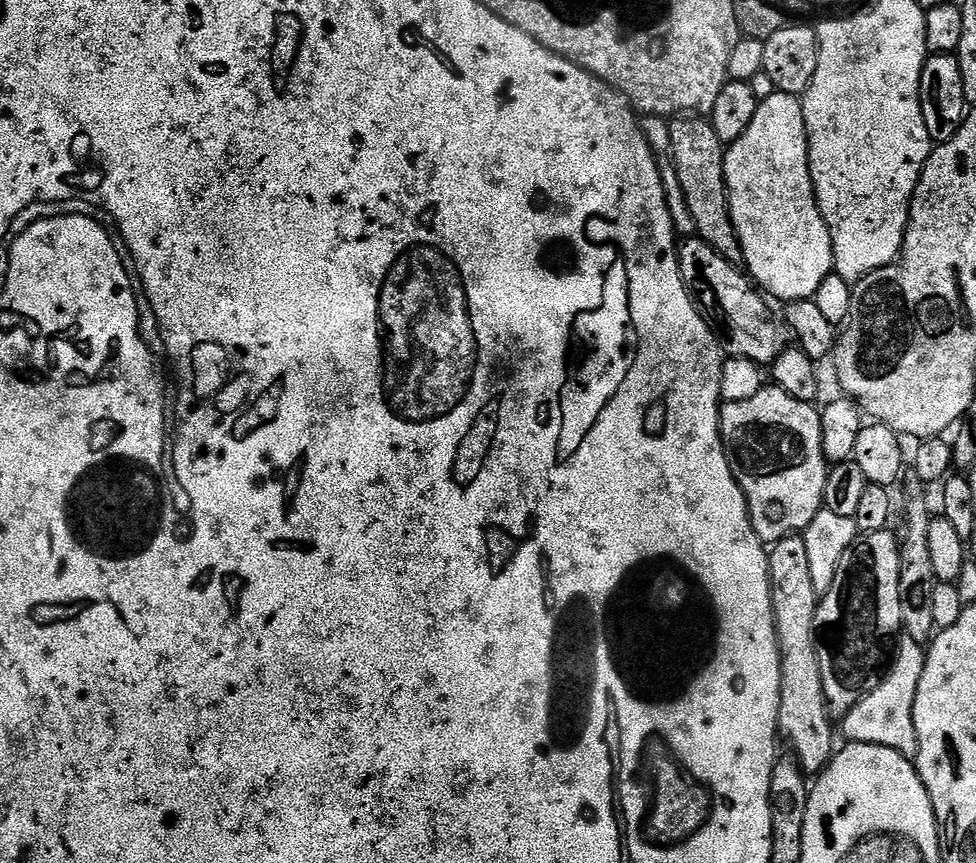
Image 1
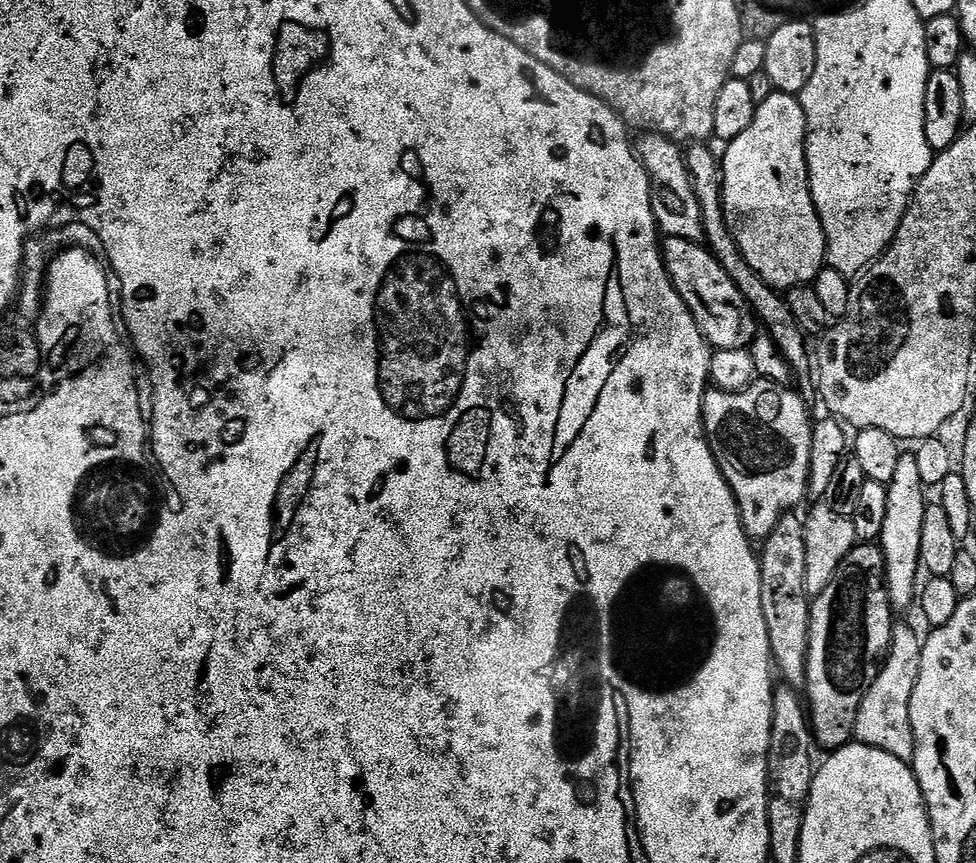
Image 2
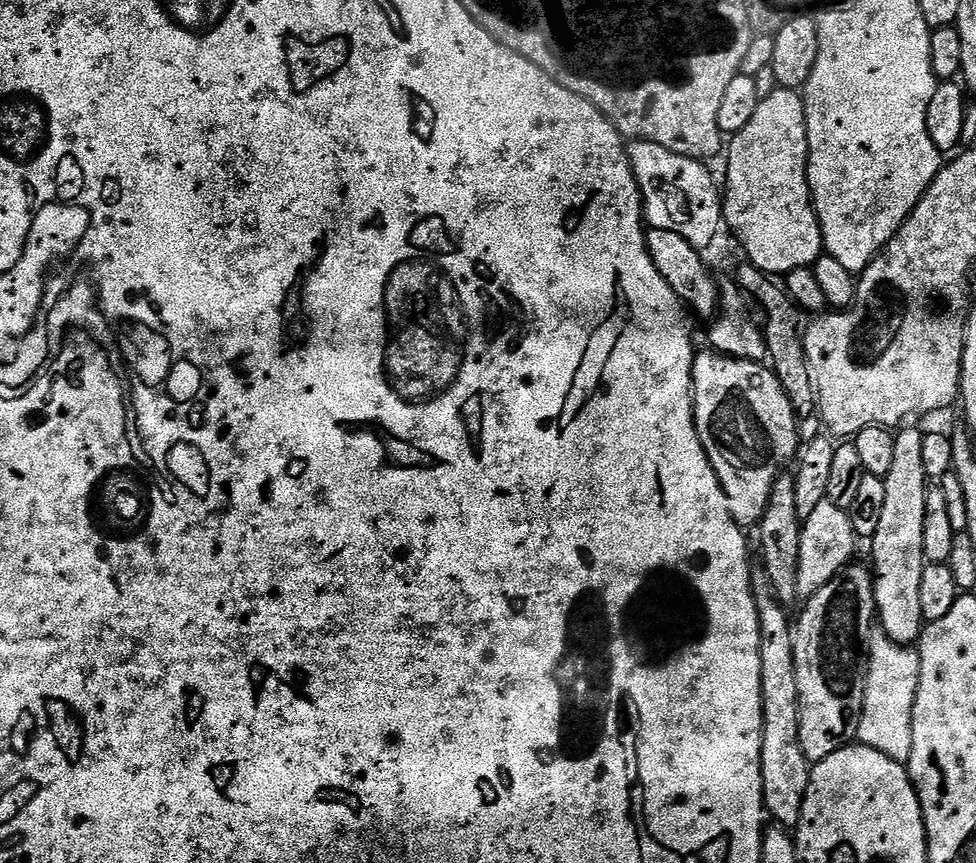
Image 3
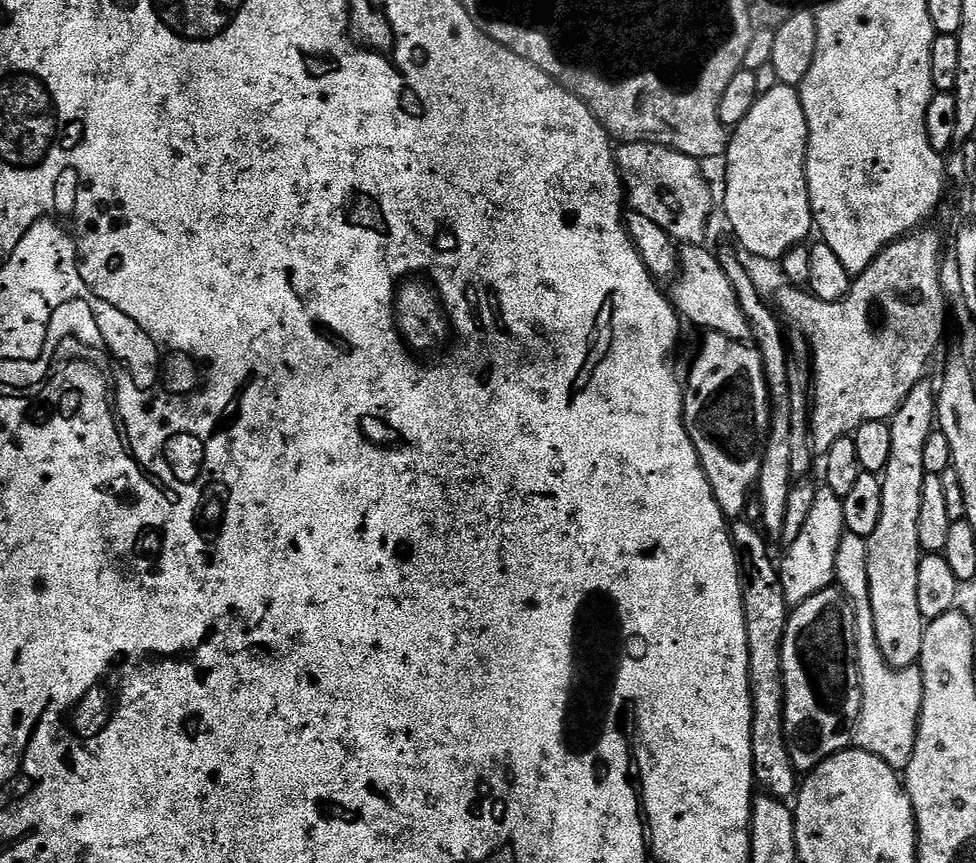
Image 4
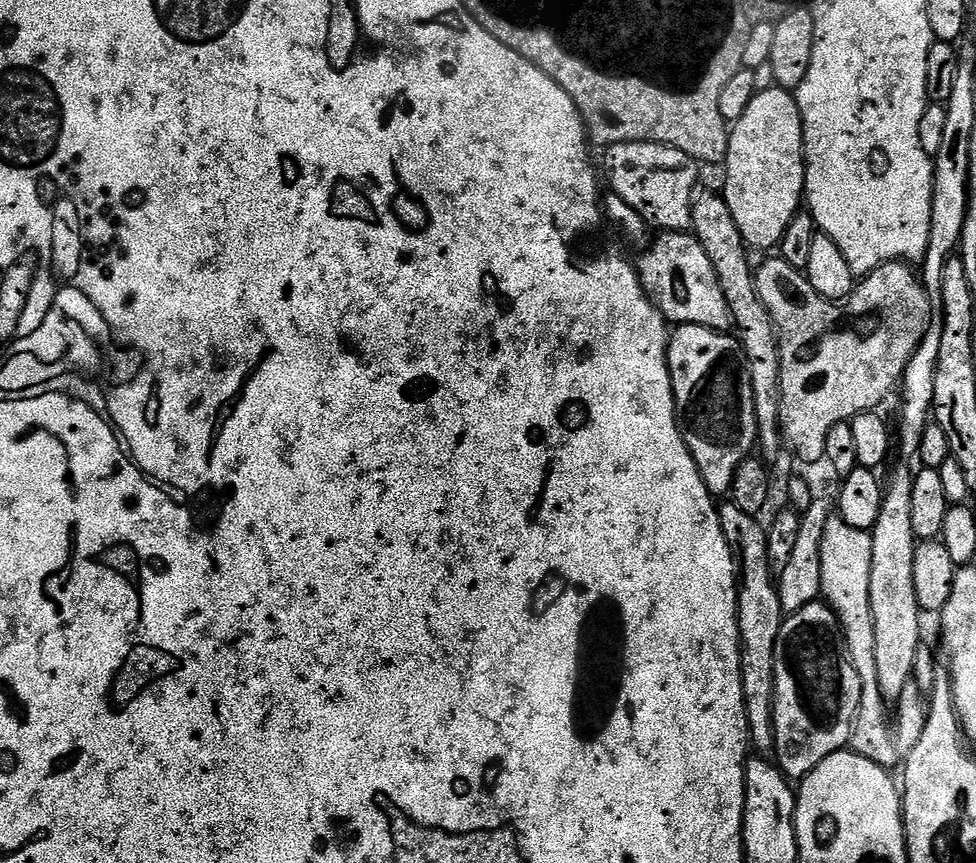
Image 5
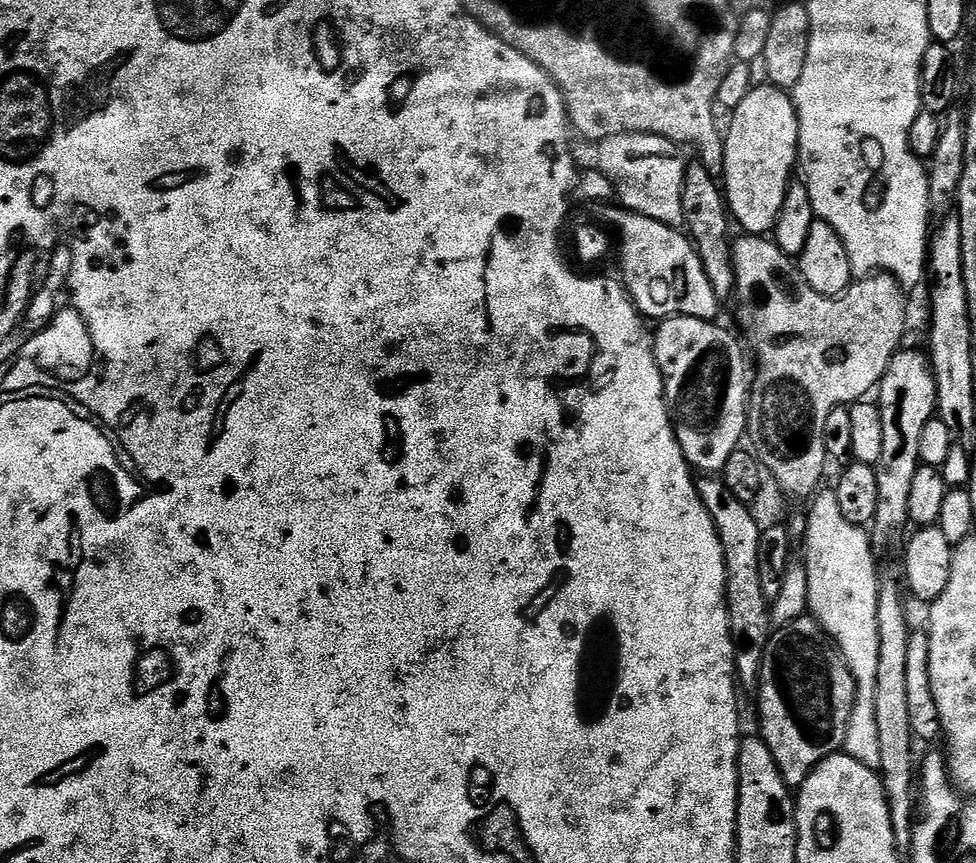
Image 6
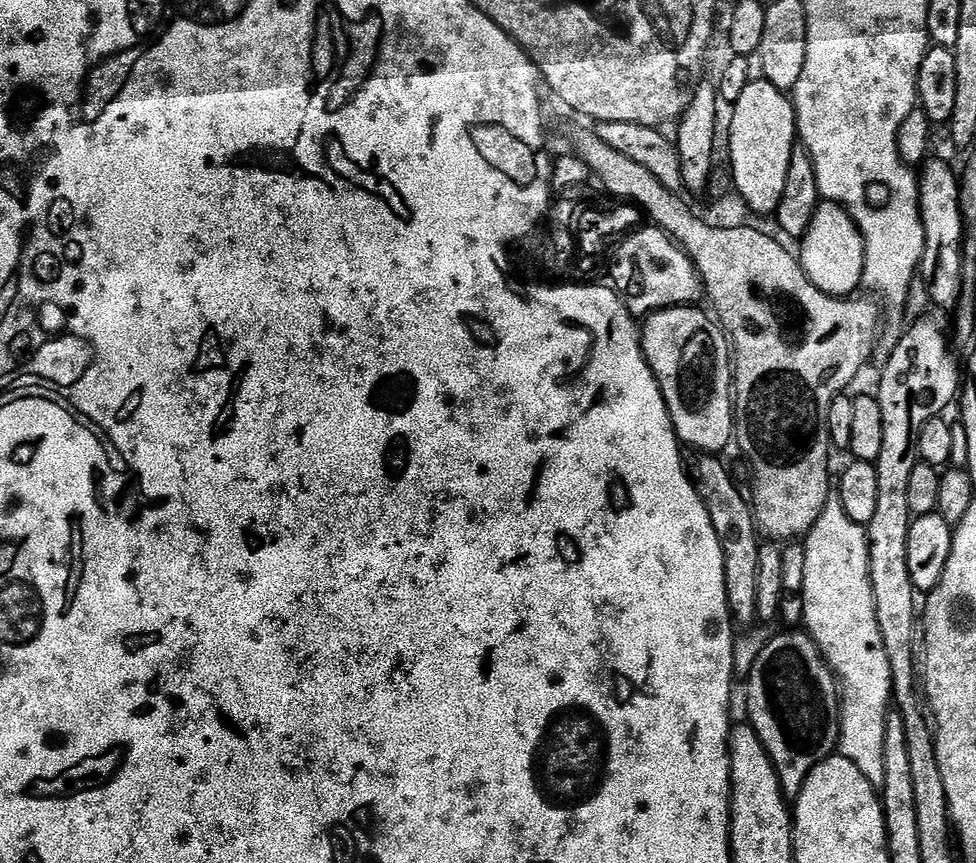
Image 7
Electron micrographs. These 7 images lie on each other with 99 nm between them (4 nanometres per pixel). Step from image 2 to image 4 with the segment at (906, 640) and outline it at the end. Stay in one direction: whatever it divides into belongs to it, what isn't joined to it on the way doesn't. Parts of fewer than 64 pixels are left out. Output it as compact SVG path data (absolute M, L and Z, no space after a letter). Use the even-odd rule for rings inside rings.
M846 534L842 538L838 546L836 584L852 601L852 609L856 615L856 661L860 671L862 706L860 717L856 719L855 747L882 758L886 766L897 770L907 769L914 754L916 731L920 725L924 683L919 667L891 668L886 658L882 658L882 650L878 646L874 630L874 610L870 602L868 541L865 537Z

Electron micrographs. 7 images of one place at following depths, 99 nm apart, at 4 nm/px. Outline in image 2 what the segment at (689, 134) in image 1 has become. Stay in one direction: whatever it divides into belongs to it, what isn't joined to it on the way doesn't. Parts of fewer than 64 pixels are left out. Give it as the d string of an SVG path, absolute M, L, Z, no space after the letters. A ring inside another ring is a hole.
M692 142L687 145L686 151L683 153L685 166L688 168L689 178L692 180L693 192L697 195L698 206L701 207L701 222L704 227L703 243L708 251L714 254L714 258L718 258L722 270L726 270L726 274L730 274L730 278L734 278L734 286L738 286L738 290L743 294L744 301L748 304L753 317L761 325L764 323L768 327L765 328L767 335L771 336L772 341L776 343L778 350L784 355L789 368L792 369L798 380L800 376L800 385L798 385L800 395L805 398L815 397L818 388L814 383L814 360L813 357L812 360L808 357L809 337L800 328L794 314L790 312L785 297L772 285L766 283L758 274L758 270L754 270L754 266L750 266L750 262L746 262L734 234L730 234L730 226L726 222L724 213L722 164L717 153L715 156L707 148L708 146L704 142Z

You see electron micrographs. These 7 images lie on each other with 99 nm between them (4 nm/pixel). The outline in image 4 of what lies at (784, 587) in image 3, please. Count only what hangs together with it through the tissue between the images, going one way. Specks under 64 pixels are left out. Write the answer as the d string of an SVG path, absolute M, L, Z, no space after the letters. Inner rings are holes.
M726 254L720 256L720 265L722 270L726 270L726 278L730 278L730 286L734 286L734 294L738 298L738 306L742 306L742 314L750 326L752 335L751 343L762 358L764 367L764 377L768 383L768 403L770 405L770 419L768 421L768 443L764 446L764 457L762 458L762 470L756 479L755 495L760 496L760 520L763 531L769 537L783 537L784 523L786 522L786 502L790 499L790 490L793 486L792 475L790 474L790 426L792 425L792 411L790 410L790 394L788 393L788 366L790 357L788 357L788 344L784 341L784 328L781 317L774 311L773 305L767 299L758 294L752 279L749 279L746 270L743 269L741 262L736 254Z

